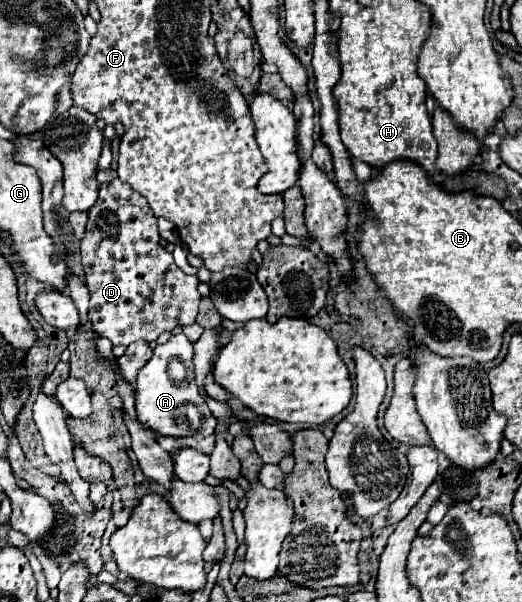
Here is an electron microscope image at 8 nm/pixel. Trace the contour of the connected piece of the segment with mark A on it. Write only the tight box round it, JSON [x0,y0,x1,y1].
[135,333,215,437]

